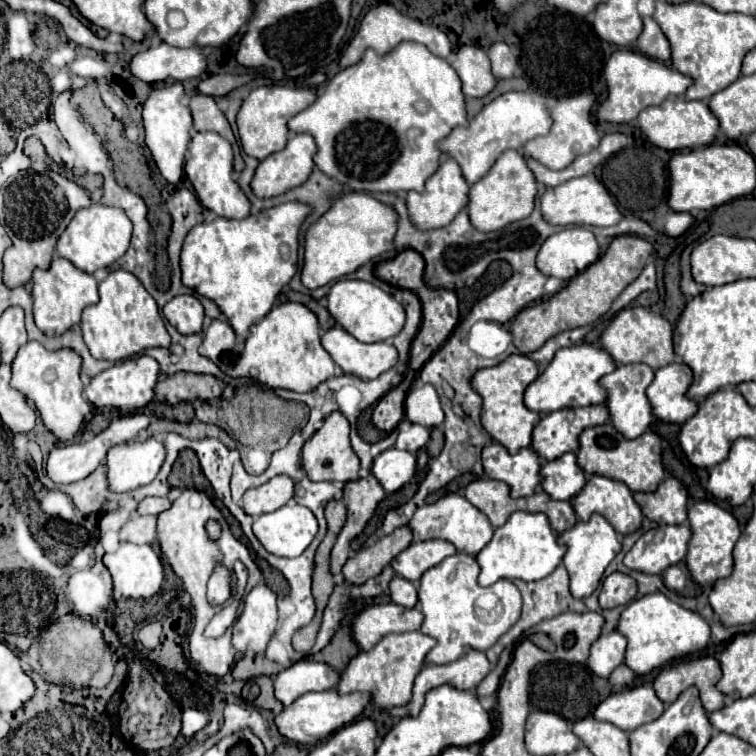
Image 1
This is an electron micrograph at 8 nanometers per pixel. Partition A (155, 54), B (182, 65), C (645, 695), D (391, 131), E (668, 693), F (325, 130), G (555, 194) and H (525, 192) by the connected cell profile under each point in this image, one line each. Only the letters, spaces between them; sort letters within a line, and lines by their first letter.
A B
C
D F
E
G
H

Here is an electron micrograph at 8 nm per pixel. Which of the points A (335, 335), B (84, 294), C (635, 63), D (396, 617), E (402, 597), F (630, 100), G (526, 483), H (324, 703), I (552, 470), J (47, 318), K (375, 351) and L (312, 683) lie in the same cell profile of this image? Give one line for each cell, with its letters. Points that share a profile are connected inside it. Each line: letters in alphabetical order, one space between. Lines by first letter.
A K
B J
C F
D
E
G
H
I
L

